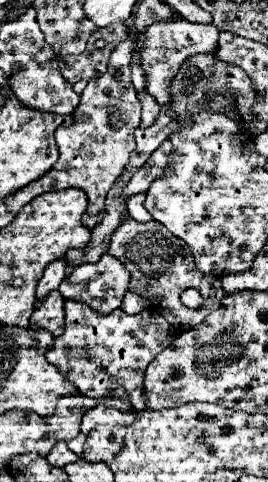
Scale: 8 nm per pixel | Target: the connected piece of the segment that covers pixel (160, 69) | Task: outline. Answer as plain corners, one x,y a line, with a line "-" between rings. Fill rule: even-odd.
183,18
179,20
167,20
157,22
145,28
143,32
143,46
139,48
139,56
143,60
143,72
147,72
147,92
153,96
162,107
171,102
171,93
167,86
171,84
173,76
177,74
177,68
183,64
185,58
199,52
215,52
217,48
217,36
219,30
209,24
193,24

